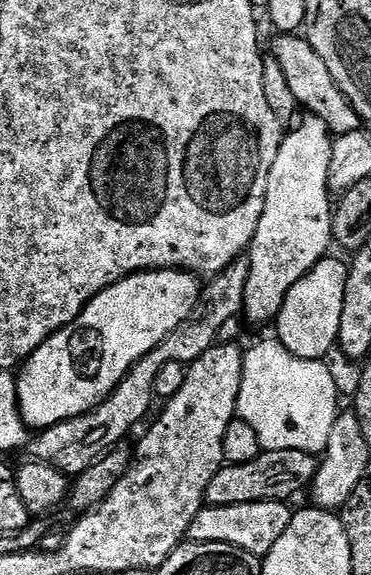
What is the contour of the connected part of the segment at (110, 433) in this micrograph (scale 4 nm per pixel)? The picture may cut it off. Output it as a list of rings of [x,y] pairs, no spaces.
[[[248,257],[236,258],[222,274],[214,274],[202,285],[201,295],[187,320],[175,328],[147,356],[133,365],[127,376],[109,393],[105,401],[99,403],[94,410],[83,416],[75,416],[71,420],[63,420],[59,424],[49,426],[40,431],[30,441],[27,450],[36,461],[63,472],[66,476],[76,476],[87,472],[91,464],[105,457],[110,450],[120,447],[121,442],[145,417],[155,403],[155,375],[166,364],[176,362],[191,363],[199,360],[203,352],[218,345],[223,324],[234,321],[242,313],[245,305],[245,289],[249,275]]]

